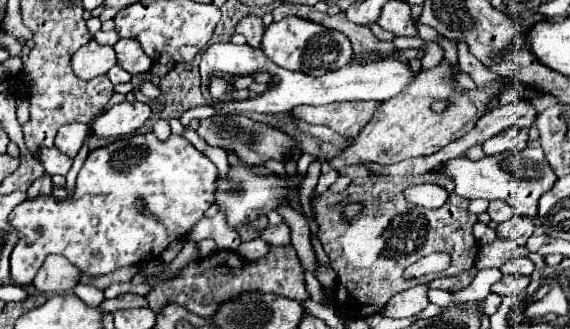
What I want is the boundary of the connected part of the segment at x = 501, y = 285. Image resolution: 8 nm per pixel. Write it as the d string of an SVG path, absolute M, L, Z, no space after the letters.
M506 275L496 285L492 285L492 293L498 293L502 297L522 293L530 285L530 279L532 277L526 277L526 275Z

